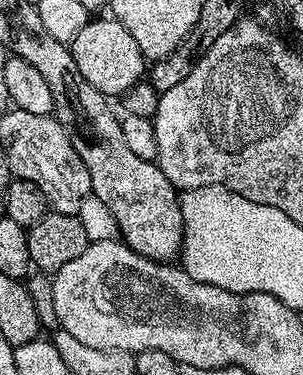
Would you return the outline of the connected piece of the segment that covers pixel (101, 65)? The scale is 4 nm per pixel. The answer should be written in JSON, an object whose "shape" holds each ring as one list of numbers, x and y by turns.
{"shape":[[91,19,90,23,84,26,84,30,80,30,80,34,76,34,76,38,68,47,76,62,76,70,80,70,80,74,84,74,87,82,103,96,118,98,133,84,137,84,139,80,143,79,145,72,142,71,148,67,148,61,143,56,140,46,136,46,132,34,128,34,128,30,124,30,124,26,120,26,118,20,105,19]]}

